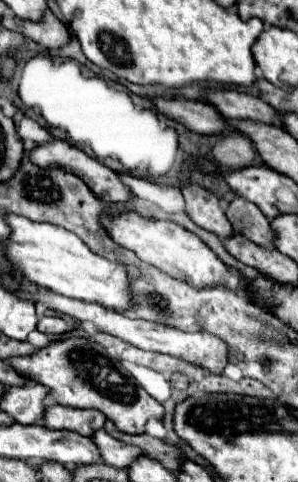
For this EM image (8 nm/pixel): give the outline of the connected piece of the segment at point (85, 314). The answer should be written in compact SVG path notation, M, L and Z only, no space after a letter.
M26 281L26 285L22 285L22 293L18 297L32 299L36 303L44 303L46 307L56 309L60 313L66 313L78 321L92 321L94 325L100 327L100 331L114 335L114 337L138 347L138 349L166 353L172 357L182 357L186 363L198 365L214 375L224 375L224 367L230 363L230 351L228 351L226 343L222 343L222 339L218 339L216 335L210 335L204 331L202 333L184 333L184 331L178 331L178 329L172 329L172 327L166 327L160 323L152 323L152 321L144 321L144 319L128 319L126 315L122 315L118 311L104 311L104 307L100 307L96 303L82 303L78 299L56 295L56 293L44 289L44 287L38 287L30 281Z

